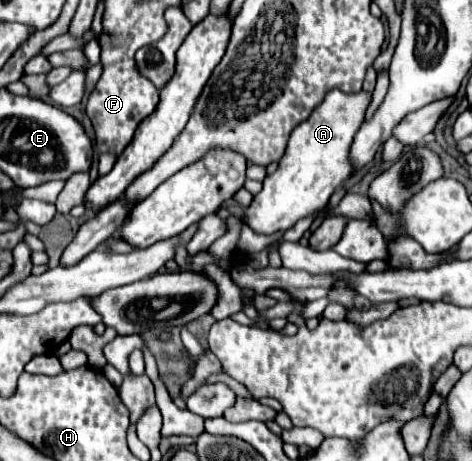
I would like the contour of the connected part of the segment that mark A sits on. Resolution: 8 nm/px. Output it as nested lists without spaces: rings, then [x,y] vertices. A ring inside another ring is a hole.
[[[333,89],[311,117],[293,129],[287,151],[279,161],[279,169],[265,177],[263,189],[253,197],[239,219],[259,235],[273,235],[291,229],[299,219],[321,211],[329,203],[333,191],[351,175],[349,147],[363,123],[369,101],[371,93],[359,91],[347,95]]]

